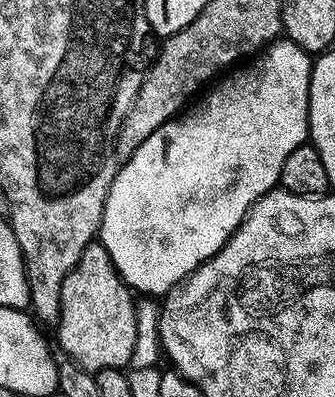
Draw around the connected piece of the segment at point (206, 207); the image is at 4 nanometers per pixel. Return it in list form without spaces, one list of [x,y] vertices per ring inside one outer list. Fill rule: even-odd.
[[[281,39],[268,46],[255,61],[257,62],[252,67],[244,71],[242,71],[243,69],[237,70],[238,73],[228,79],[223,78],[211,90],[213,93],[197,109],[195,107],[189,108],[176,120],[166,123],[158,131],[154,131],[154,135],[150,135],[150,139],[146,139],[146,143],[142,143],[142,147],[138,147],[134,156],[129,161],[123,162],[120,172],[117,173],[106,203],[99,240],[109,252],[110,259],[113,260],[114,267],[120,273],[121,279],[137,294],[149,293],[152,297],[160,297],[159,299],[167,298],[177,285],[184,284],[211,257],[217,257],[226,247],[228,240],[240,229],[241,223],[247,219],[248,213],[253,207],[267,193],[273,192],[279,186],[282,167],[286,167],[286,159],[290,159],[290,155],[294,155],[294,151],[298,151],[298,147],[302,147],[309,140],[310,122],[308,116],[310,115],[310,91],[312,90],[312,67],[314,64],[311,54],[305,52],[292,41]]]

